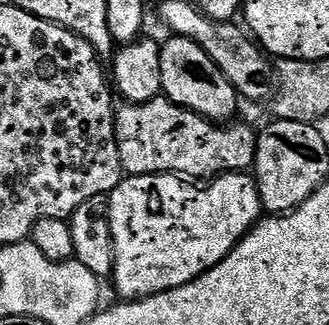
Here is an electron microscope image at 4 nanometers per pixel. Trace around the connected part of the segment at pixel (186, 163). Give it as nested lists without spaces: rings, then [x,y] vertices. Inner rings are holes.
[[[161,95],[141,105],[121,104],[116,111],[116,142],[125,174],[133,177],[155,173],[175,173],[185,179],[215,179],[222,173],[242,173],[256,163],[257,130],[237,123],[220,124],[208,121],[189,109],[183,109]]]

